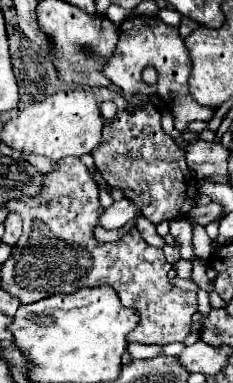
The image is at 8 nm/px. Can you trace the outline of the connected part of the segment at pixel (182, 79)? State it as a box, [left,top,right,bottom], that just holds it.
[104,16,216,132]

